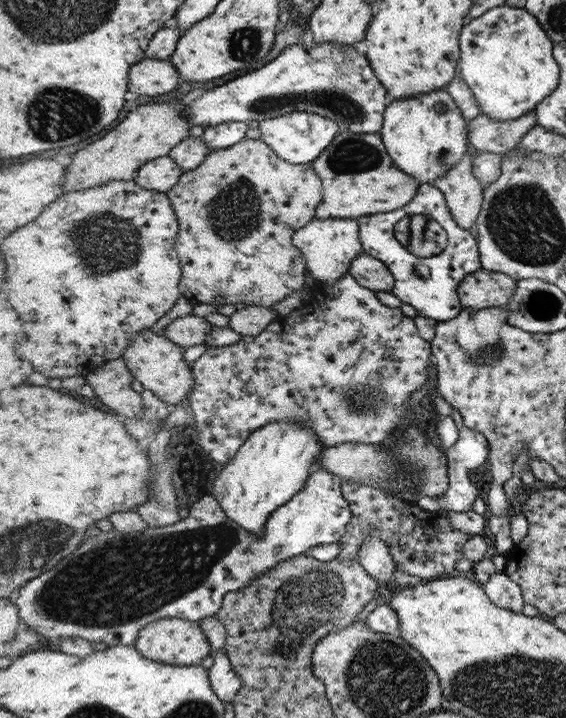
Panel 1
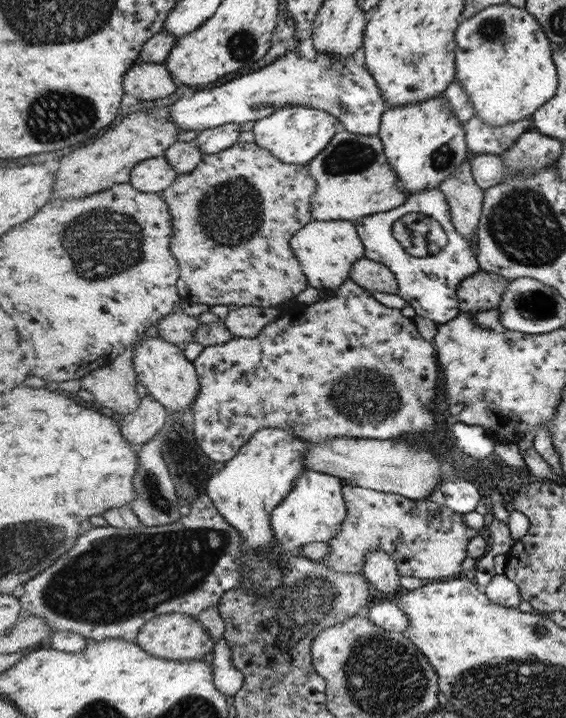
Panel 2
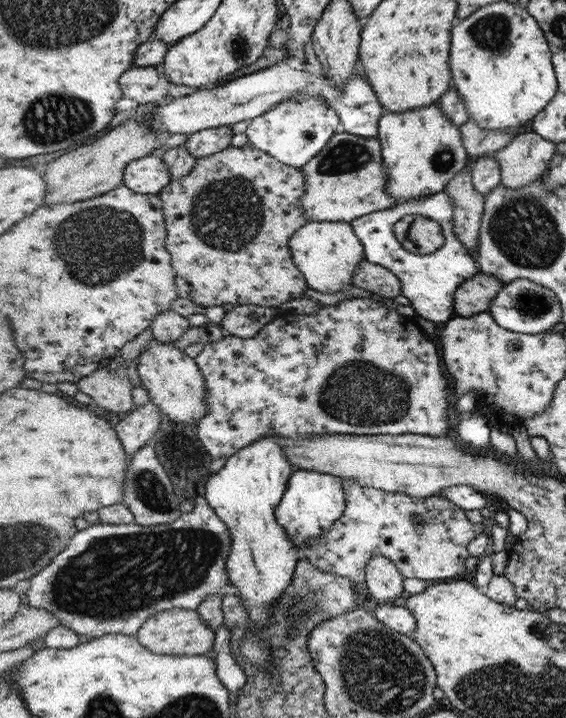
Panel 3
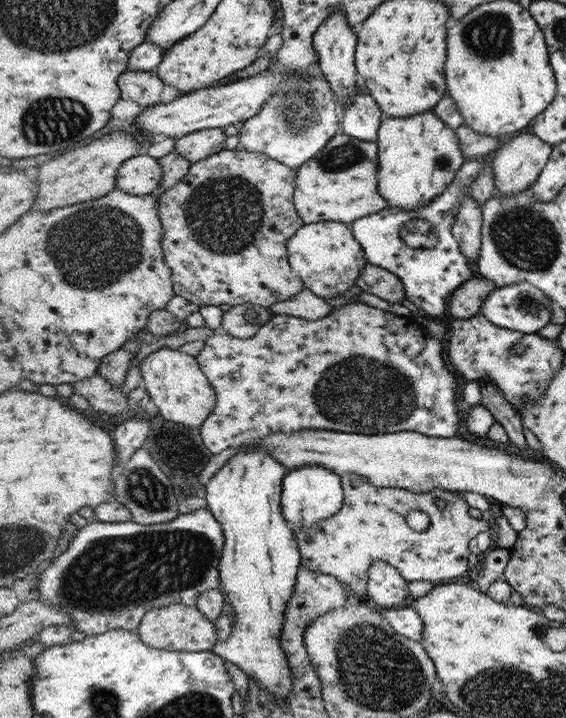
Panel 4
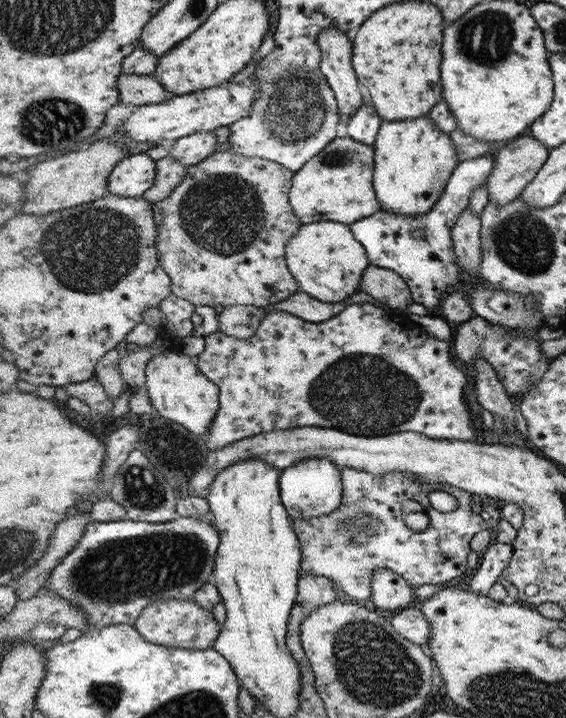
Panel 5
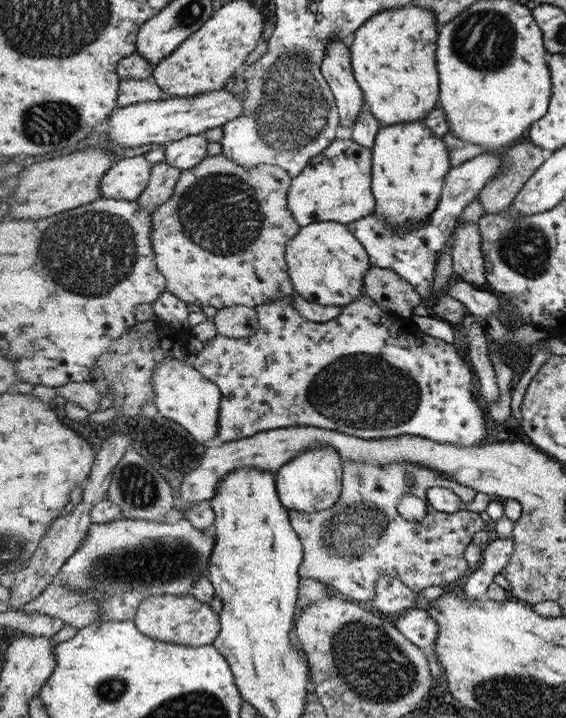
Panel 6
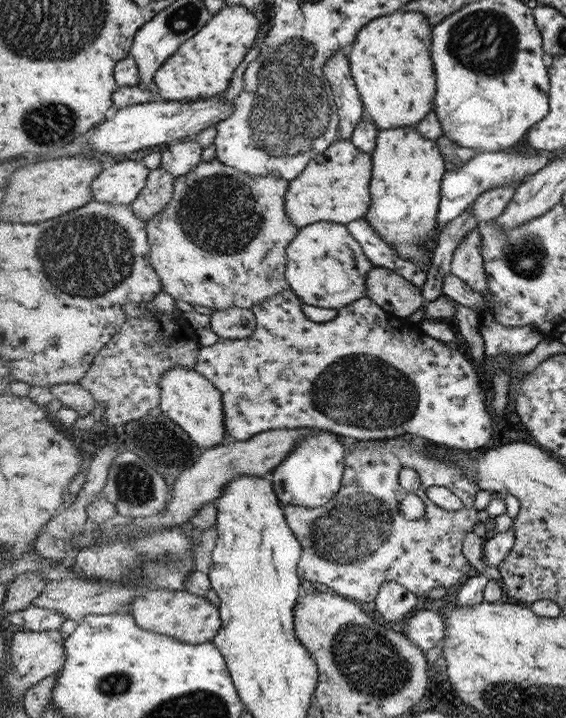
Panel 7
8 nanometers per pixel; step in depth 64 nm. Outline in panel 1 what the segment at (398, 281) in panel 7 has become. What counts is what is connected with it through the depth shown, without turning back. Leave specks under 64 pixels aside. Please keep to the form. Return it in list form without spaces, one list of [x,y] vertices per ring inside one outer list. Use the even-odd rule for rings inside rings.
[[[365,253],[352,260],[350,275],[359,281],[363,288],[370,289],[376,293],[392,292],[395,288],[395,278],[391,269],[381,260],[376,260]]]

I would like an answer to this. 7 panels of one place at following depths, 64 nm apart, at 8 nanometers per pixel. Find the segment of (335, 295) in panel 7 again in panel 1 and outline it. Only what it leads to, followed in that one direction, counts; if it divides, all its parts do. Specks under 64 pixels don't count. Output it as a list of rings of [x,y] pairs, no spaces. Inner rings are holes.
[[[314,218],[306,227],[295,232],[294,244],[300,248],[300,254],[308,264],[308,272],[315,285],[320,281],[327,281],[327,284],[340,281],[351,268],[352,260],[364,253],[357,219]]]

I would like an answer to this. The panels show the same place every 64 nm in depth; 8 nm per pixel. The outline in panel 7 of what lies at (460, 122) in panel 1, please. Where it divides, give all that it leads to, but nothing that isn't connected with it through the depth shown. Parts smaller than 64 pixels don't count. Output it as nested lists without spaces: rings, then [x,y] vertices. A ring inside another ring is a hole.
[[[416,125],[381,130],[371,157],[374,167],[371,170],[372,204],[364,213],[364,220],[376,228],[378,236],[390,244],[390,248],[404,260],[426,262],[432,251],[422,247],[431,236],[436,240],[439,203],[442,202],[443,176],[447,164],[440,146],[434,140],[426,140]]]

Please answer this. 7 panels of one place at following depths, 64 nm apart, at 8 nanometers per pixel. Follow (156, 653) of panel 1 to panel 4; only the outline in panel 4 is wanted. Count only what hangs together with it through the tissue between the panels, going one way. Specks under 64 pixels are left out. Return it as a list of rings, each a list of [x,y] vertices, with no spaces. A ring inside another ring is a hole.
[[[174,603],[166,607],[156,607],[146,613],[138,630],[142,639],[152,647],[172,649],[172,651],[206,652],[212,651],[219,643],[217,623],[212,621],[198,605]]]

